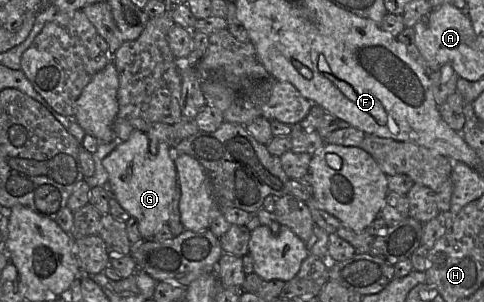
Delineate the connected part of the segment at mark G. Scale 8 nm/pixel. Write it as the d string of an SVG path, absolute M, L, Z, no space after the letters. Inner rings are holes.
M134 130L103 159L108 174L107 184L114 198L137 221L144 240L152 240L169 220L170 206L178 187L176 167L169 150L167 143L151 138L144 131Z

